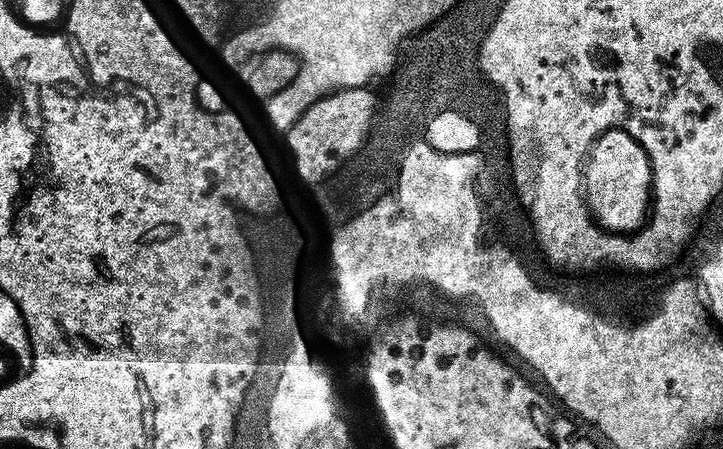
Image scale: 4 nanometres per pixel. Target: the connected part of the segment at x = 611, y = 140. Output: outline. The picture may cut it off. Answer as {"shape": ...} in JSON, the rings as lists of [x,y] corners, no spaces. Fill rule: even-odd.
{"shape":[[[608,128],[599,136],[585,159],[582,184],[587,207],[605,231],[630,234],[639,229],[640,224],[636,220],[640,212],[636,208],[628,208],[626,201],[630,198],[630,190],[644,189],[651,176],[648,153],[626,131]]]}

